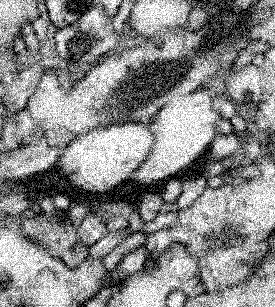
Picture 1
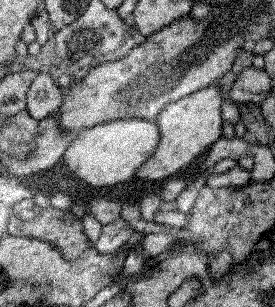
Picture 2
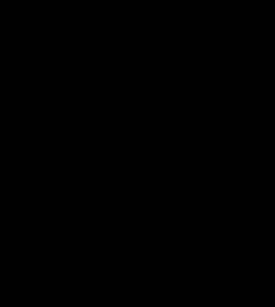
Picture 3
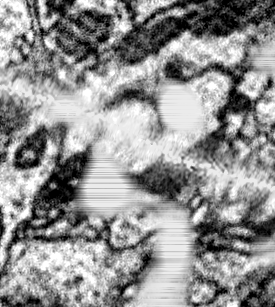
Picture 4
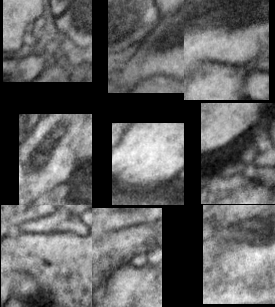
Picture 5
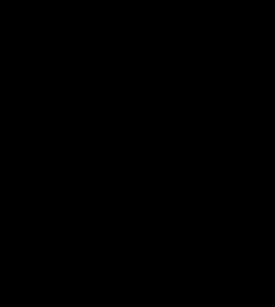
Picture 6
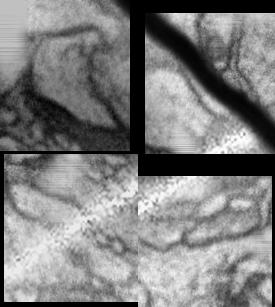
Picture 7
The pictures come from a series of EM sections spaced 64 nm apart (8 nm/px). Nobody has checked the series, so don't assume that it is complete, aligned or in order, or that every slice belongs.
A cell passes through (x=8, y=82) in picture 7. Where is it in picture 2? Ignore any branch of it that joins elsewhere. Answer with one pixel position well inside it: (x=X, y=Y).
(x=253, y=86)

